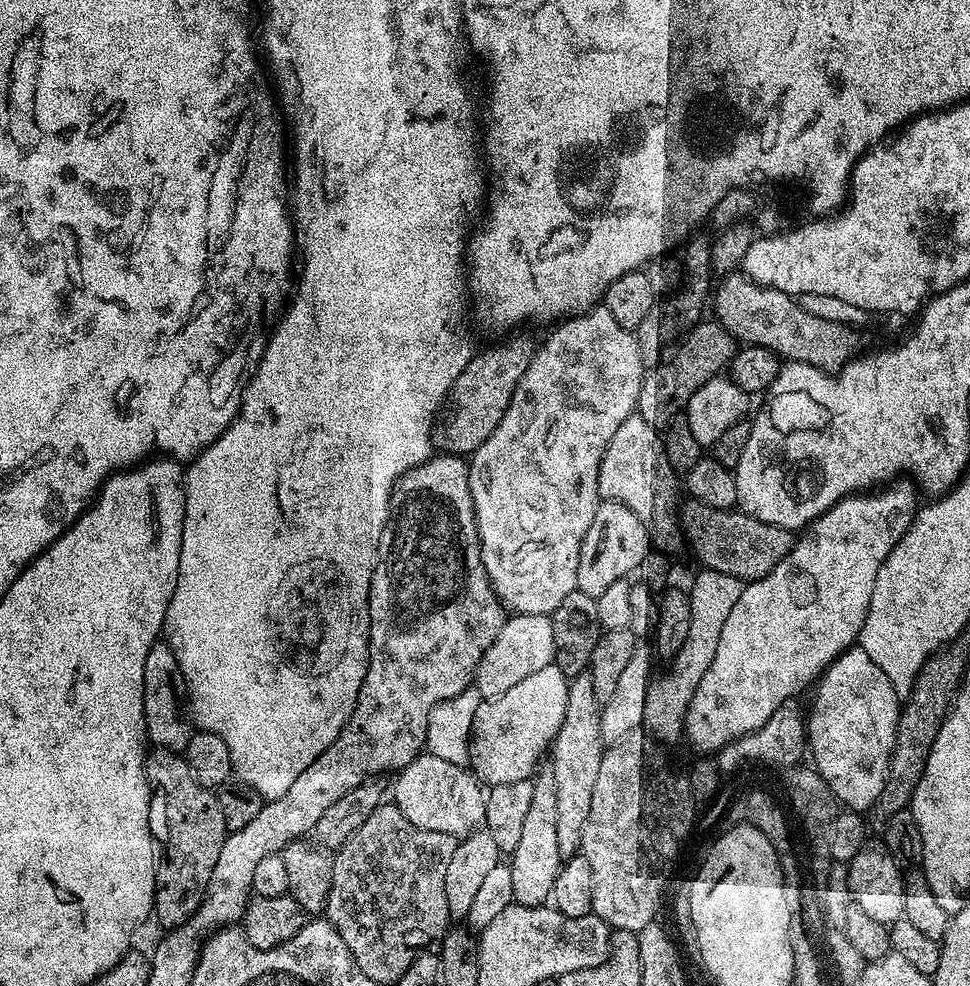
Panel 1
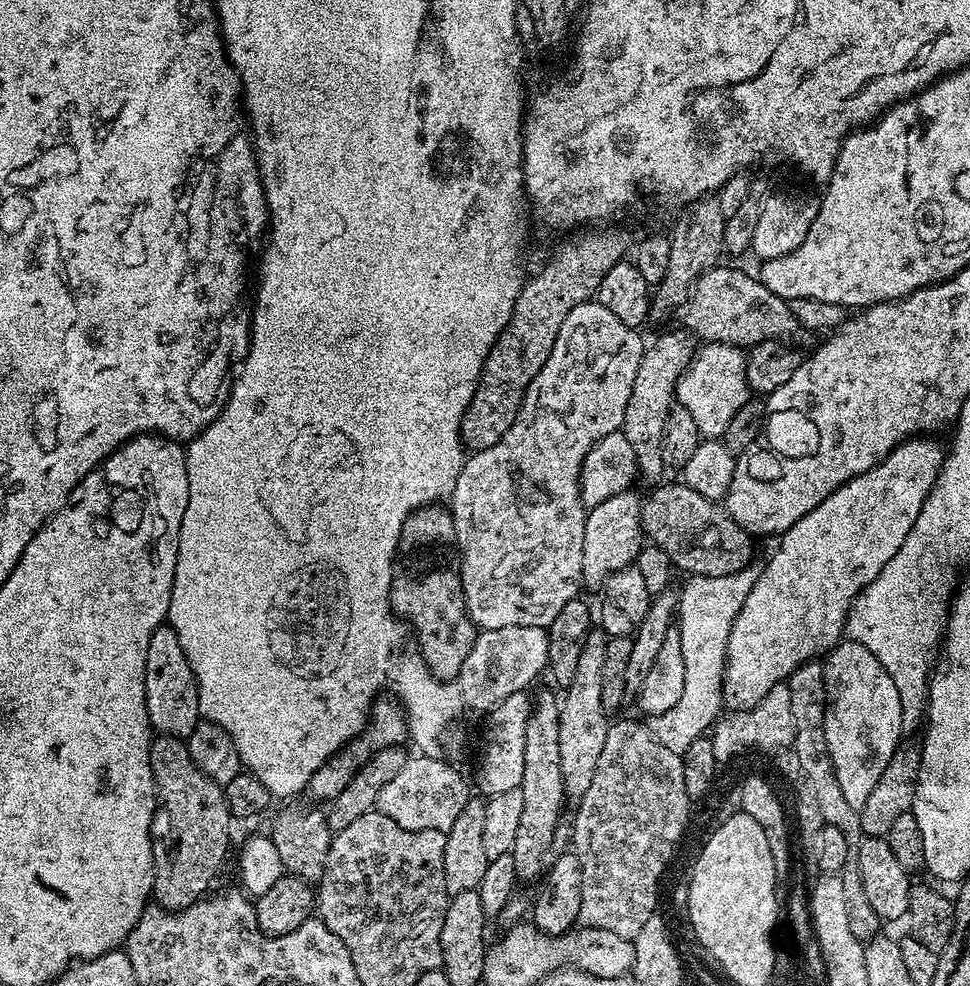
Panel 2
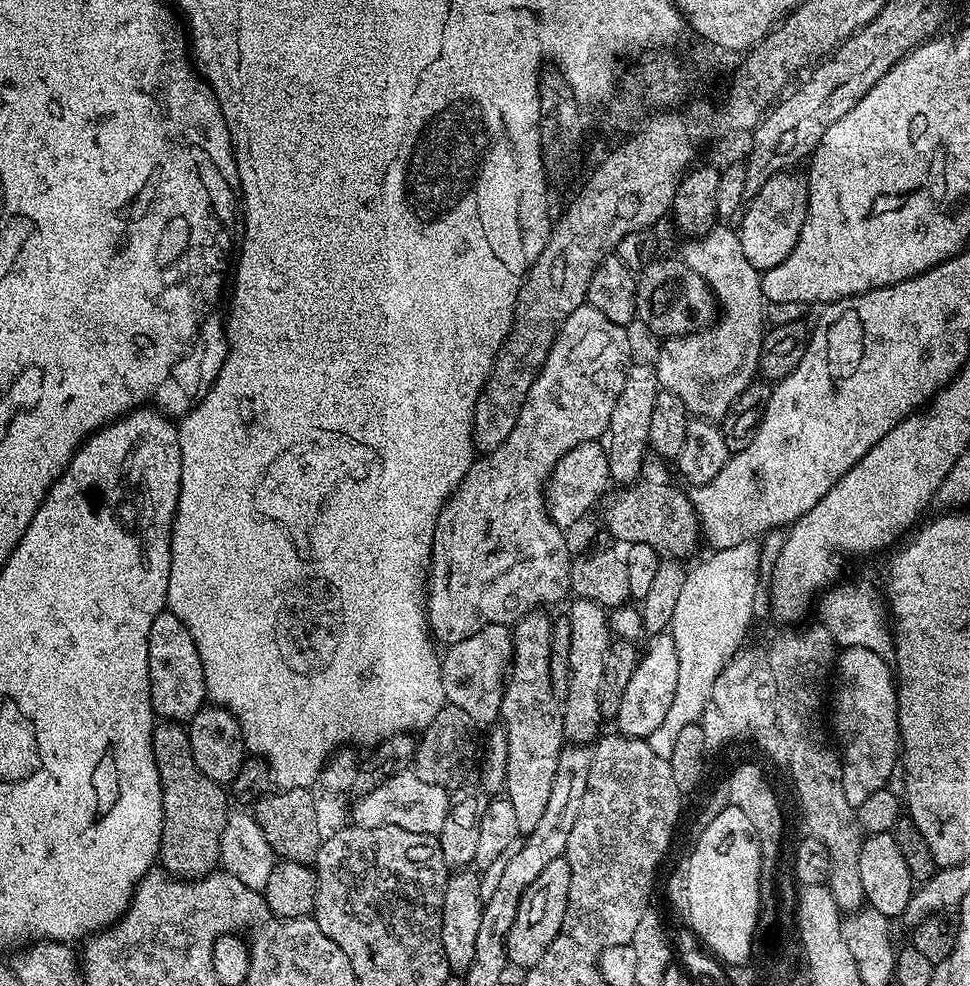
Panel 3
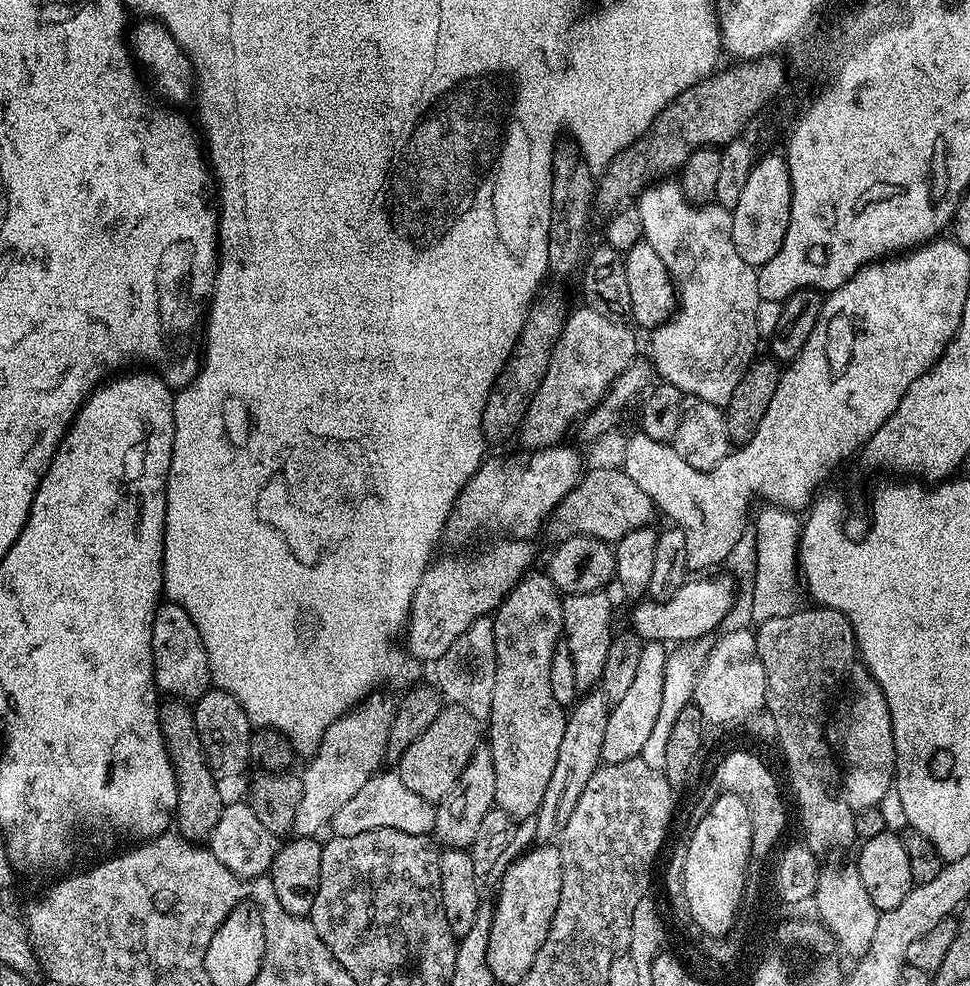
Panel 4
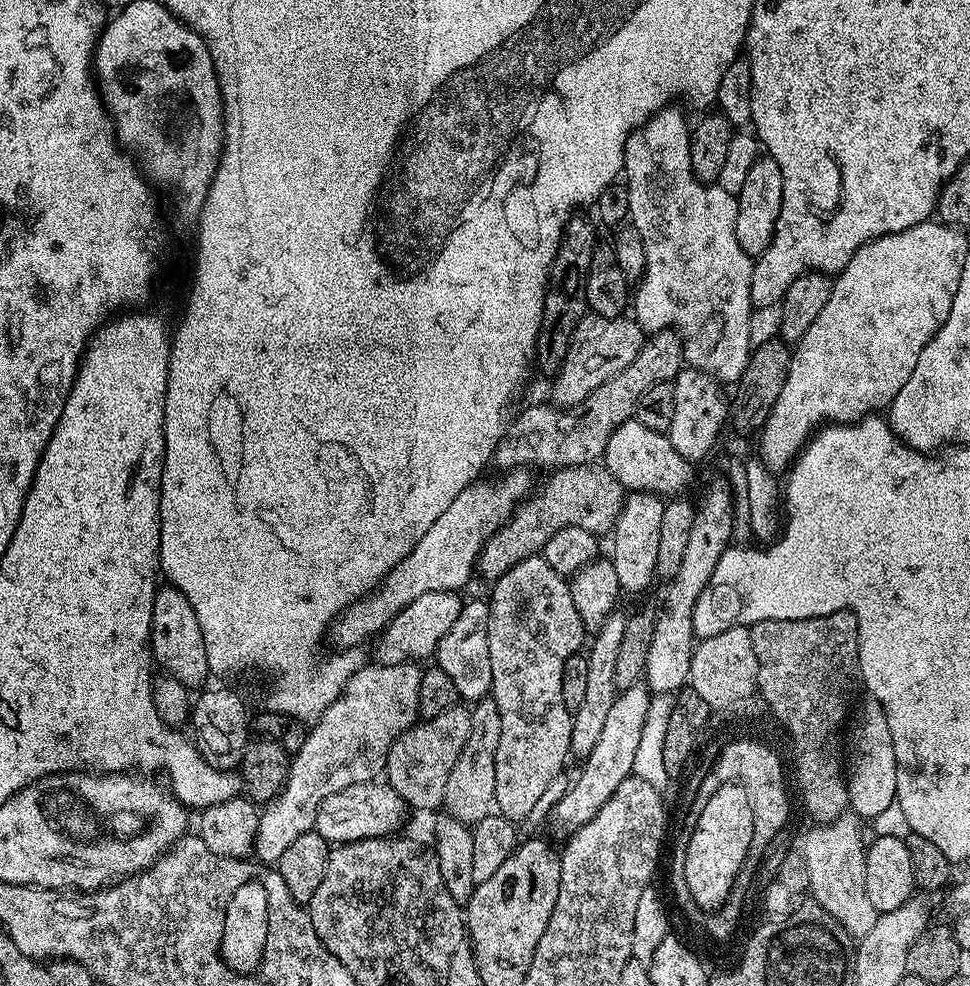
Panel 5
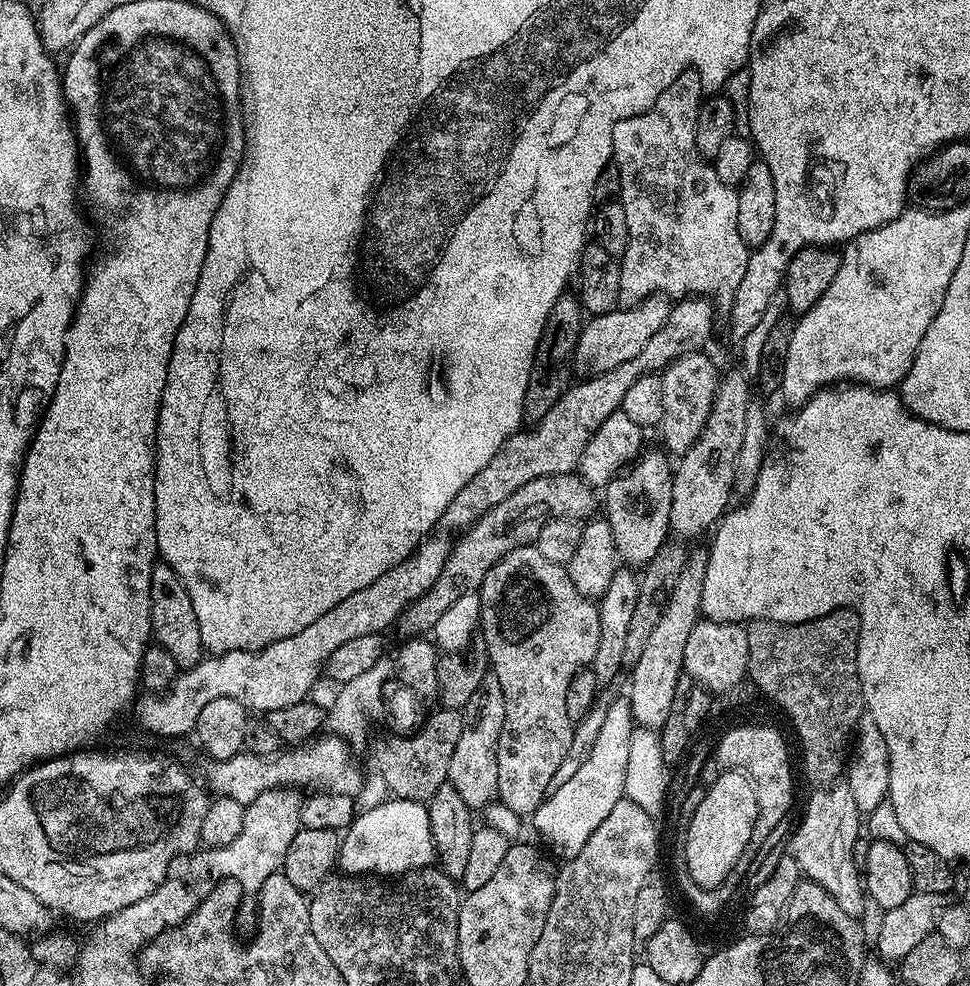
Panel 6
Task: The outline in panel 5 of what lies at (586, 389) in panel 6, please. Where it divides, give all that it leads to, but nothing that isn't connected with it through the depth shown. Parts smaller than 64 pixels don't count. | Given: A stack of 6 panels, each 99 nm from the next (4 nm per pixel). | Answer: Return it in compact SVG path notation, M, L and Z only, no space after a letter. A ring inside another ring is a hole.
M671 328L651 333L638 350L638 358L634 358L626 370L618 370L618 374L602 382L602 386L598 386L598 390L591 392L582 402L563 410L556 406L547 408L544 404L536 404L517 416L515 413L507 425L504 437L498 442L491 463L497 464L500 470L528 470L533 467L531 464L555 470L599 461L606 450L606 442L610 442L610 434L635 417L642 394L646 394L646 390L655 384L675 381L683 364L684 343L680 335Z

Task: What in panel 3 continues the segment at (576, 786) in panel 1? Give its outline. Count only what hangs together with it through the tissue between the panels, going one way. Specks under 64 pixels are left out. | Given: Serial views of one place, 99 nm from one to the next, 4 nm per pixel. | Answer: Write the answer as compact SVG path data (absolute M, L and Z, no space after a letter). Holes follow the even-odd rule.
M579 598L571 602L573 604L566 612L566 619L570 622L570 682L562 702L564 734L571 743L588 746L597 739L595 736L599 734L602 725L598 689L602 687L602 666L606 662L606 650L610 650L614 637L608 629L608 612L603 606L593 600Z

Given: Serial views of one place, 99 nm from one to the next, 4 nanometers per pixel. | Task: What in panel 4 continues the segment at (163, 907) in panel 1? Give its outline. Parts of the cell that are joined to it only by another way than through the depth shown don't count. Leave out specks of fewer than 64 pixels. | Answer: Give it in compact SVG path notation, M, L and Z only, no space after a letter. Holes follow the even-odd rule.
M165 699L160 704L158 722L178 782L178 802L174 813L175 827L185 840L204 842L211 837L214 826L218 824L225 801L220 800L220 788L216 785L217 777L208 765L208 759L202 750L202 738L198 738L198 726L194 722L192 709L193 705L183 700Z

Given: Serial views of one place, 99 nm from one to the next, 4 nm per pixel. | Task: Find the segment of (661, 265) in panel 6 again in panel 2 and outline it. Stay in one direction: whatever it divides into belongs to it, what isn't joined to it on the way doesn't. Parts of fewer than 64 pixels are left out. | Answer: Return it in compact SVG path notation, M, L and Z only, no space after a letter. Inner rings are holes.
M709 344L696 352L689 366L676 384L675 403L682 405L694 418L701 437L705 440L720 440L726 434L726 426L734 419L734 414L746 406L750 398L748 379L746 378L745 349L732 344Z

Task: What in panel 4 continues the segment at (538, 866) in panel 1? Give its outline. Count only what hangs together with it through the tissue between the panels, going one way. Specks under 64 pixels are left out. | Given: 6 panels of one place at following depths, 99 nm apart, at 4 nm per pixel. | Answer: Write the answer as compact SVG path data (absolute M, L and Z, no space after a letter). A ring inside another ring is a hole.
M547 574L525 576L510 590L492 616L494 646L496 647L496 673L494 674L494 702L486 721L486 744L494 758L495 807L501 808L513 822L535 816L546 798L546 786L554 775L554 762L558 762L558 745L568 721L566 710L554 702L550 691L550 658L554 658L556 645L564 635L562 622L562 594Z

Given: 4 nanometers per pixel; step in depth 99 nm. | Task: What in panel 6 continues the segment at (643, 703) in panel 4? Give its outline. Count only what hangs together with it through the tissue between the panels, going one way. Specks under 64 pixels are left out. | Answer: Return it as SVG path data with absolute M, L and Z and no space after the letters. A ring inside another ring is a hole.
M615 697L606 713L590 758L555 794L546 796L538 810L533 813L532 822L535 828L546 839L553 852L562 856L562 859L569 860L576 857L592 832L602 824L610 814L610 810L623 799L633 727L632 707L629 706L628 698Z

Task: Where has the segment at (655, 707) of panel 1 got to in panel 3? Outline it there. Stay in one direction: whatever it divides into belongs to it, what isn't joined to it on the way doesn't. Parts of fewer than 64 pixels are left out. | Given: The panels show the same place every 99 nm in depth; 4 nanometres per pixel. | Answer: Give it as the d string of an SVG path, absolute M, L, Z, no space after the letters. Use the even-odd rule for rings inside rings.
M738 540L727 546L688 568L688 577L678 593L678 606L674 606L670 633L678 652L678 686L666 718L646 739L654 754L667 760L678 733L703 717L714 678L722 674L730 658L745 643L744 635L756 616L756 593L762 588L761 541Z

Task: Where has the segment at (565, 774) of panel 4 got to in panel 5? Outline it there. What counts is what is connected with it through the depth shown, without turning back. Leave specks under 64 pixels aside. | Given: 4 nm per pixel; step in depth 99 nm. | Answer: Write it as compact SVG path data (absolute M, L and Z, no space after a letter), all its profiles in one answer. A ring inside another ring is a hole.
M623 611L611 612L602 622L602 626L595 629L593 638L586 648L588 661L586 662L586 695L582 697L582 706L572 714L572 733L570 734L571 755L579 758L588 757L594 746L598 745L598 738L605 728L605 719L609 716L610 706L613 706L617 698L617 690L614 686L614 665L616 655L622 643L622 634L626 631L628 616Z

